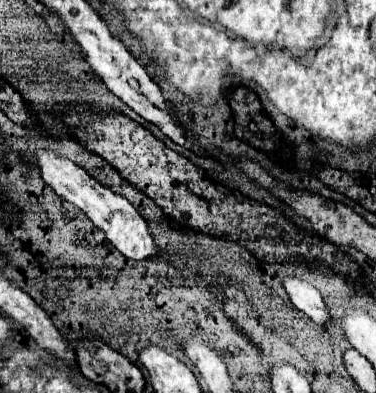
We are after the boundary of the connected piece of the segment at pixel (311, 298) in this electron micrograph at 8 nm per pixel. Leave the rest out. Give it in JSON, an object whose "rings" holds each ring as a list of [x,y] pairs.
{"rings":[[[282,277],[282,287],[286,289],[290,301],[302,311],[306,313],[314,323],[326,323],[330,321],[330,313],[318,293],[316,287],[312,287],[306,279],[302,277]]]}

